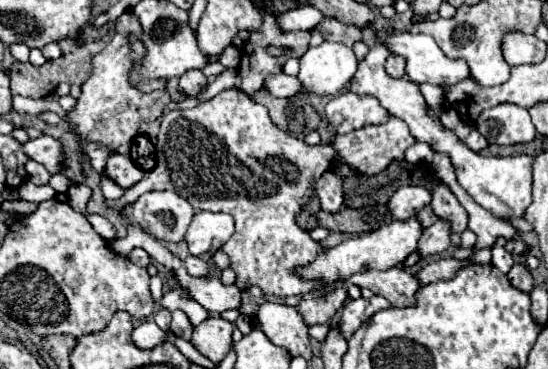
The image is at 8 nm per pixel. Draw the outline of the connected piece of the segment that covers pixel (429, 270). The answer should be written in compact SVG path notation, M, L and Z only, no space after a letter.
M470 259L464 261L432 261L428 263L424 269L420 269L416 273L416 277L428 285L428 283L436 283L436 281L450 281L452 277L456 277L456 273L466 267L470 263Z

